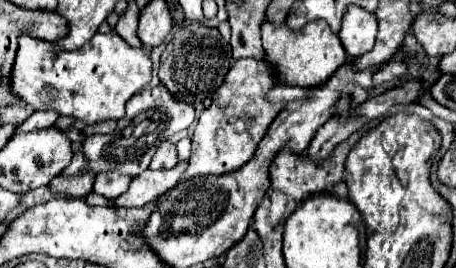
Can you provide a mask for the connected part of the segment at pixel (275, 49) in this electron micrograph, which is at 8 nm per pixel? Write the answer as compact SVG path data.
M312 21L312 25L306 25L300 33L292 33L286 25L262 23L262 45L278 85L284 87L320 87L348 61L338 35L334 35L322 21Z

